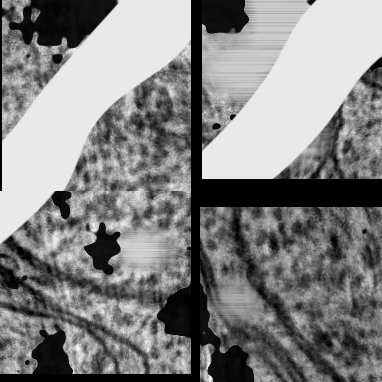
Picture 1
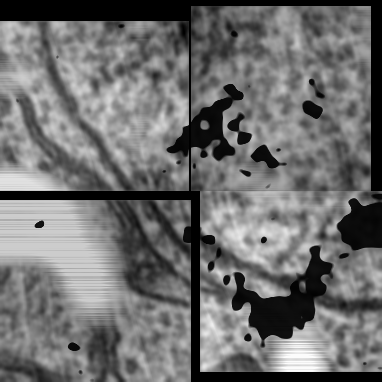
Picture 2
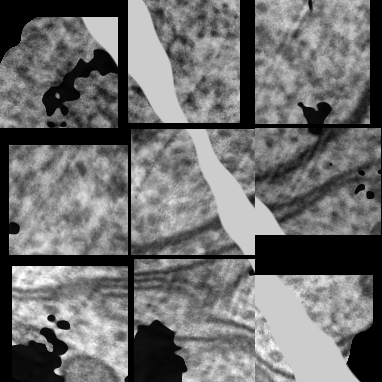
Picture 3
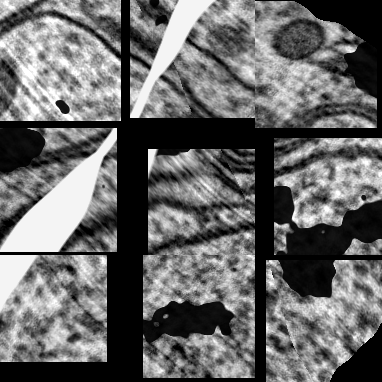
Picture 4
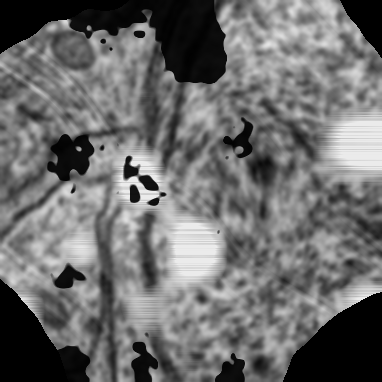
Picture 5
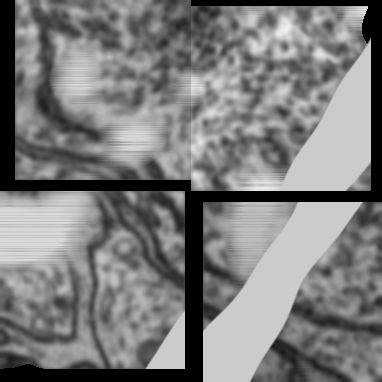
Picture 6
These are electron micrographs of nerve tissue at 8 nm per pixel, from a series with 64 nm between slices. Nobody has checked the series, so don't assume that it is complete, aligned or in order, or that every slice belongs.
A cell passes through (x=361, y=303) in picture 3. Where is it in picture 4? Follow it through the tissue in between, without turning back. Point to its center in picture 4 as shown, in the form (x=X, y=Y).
(x=43, y=82)

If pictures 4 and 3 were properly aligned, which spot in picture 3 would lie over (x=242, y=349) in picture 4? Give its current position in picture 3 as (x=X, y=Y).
(x=172, y=35)

